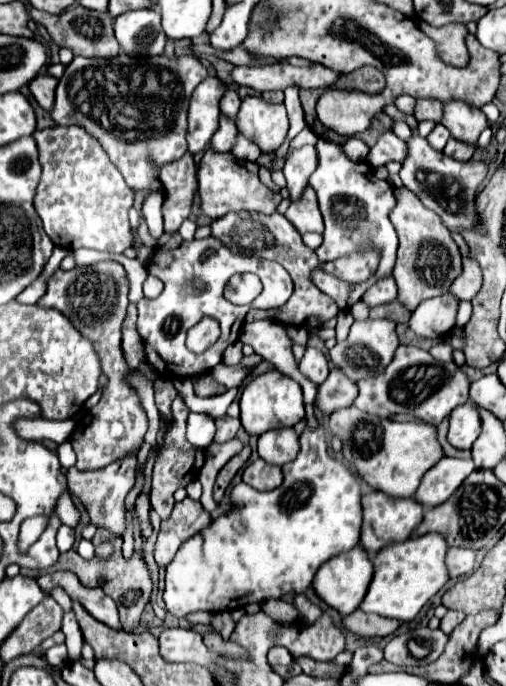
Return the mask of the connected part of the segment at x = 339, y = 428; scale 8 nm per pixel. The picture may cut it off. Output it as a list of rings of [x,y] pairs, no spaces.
[[[357,407],[339,409],[329,417],[329,431],[343,443],[343,459],[355,473],[373,489],[395,497],[413,497],[425,471],[429,471],[441,457],[443,449],[437,441],[437,431],[427,423],[389,421],[379,415],[365,415]]]

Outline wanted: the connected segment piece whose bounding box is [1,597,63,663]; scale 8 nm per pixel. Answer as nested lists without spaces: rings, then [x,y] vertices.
[[[53,597],[43,599],[43,603],[35,605],[35,609],[25,615],[23,623],[15,627],[15,633],[5,639],[1,647],[3,661],[9,663],[15,657],[35,651],[47,637],[61,629],[61,619],[63,609],[57,605],[57,601]]]

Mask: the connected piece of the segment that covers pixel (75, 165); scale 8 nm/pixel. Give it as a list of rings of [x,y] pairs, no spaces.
[[[49,127],[35,135],[43,175],[35,193],[35,209],[53,243],[69,243],[69,249],[97,249],[123,253],[131,247],[129,207],[133,191],[109,161],[101,143],[83,127]]]

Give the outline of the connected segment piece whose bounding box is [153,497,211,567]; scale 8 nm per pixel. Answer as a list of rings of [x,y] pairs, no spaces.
[[[187,497],[175,503],[171,517],[161,521],[161,529],[153,551],[157,565],[167,567],[175,557],[177,549],[181,547],[181,543],[193,537],[195,533],[199,533],[201,529],[205,529],[209,523],[211,523],[211,515],[203,509],[199,501]]]

